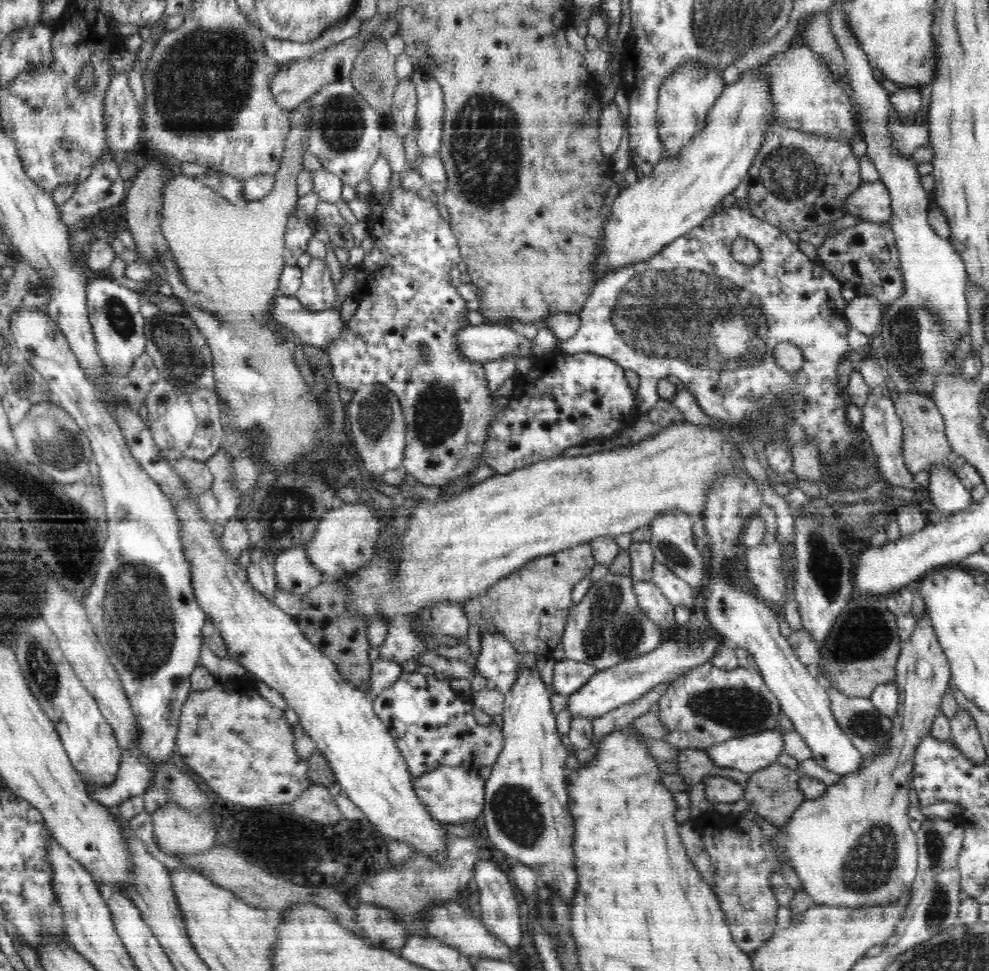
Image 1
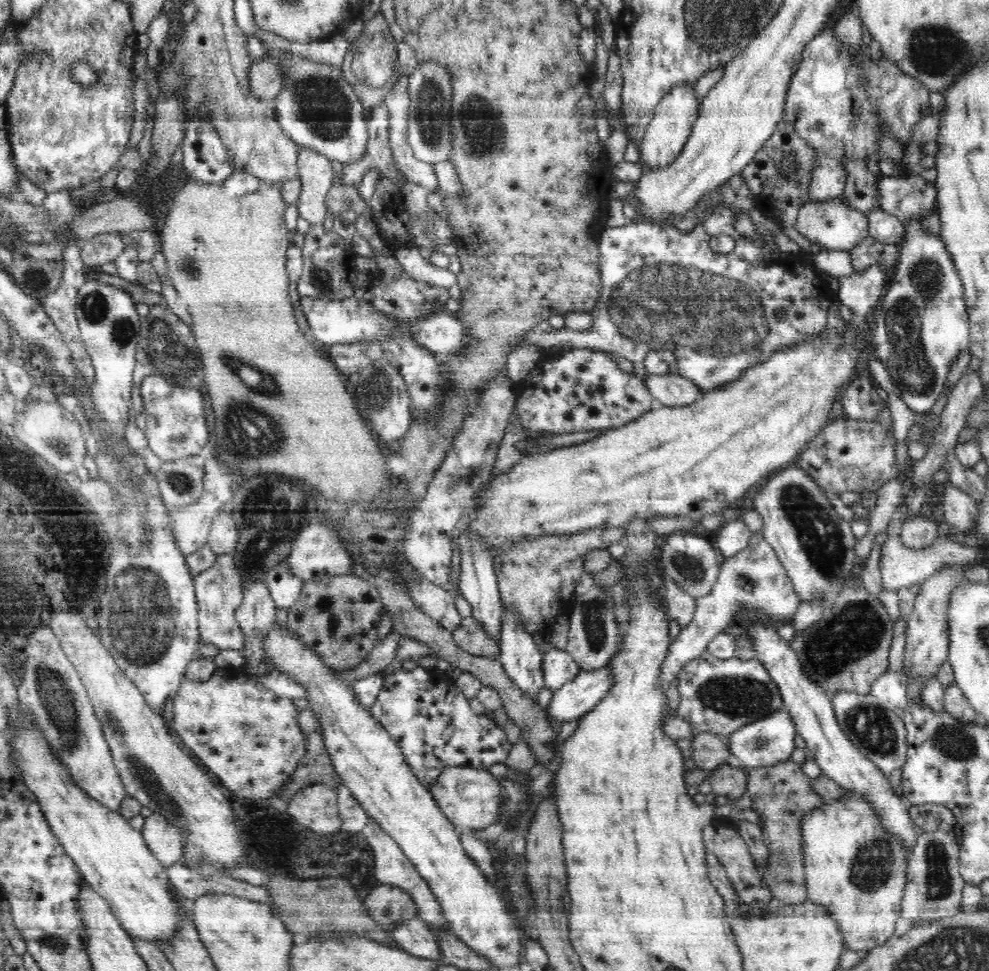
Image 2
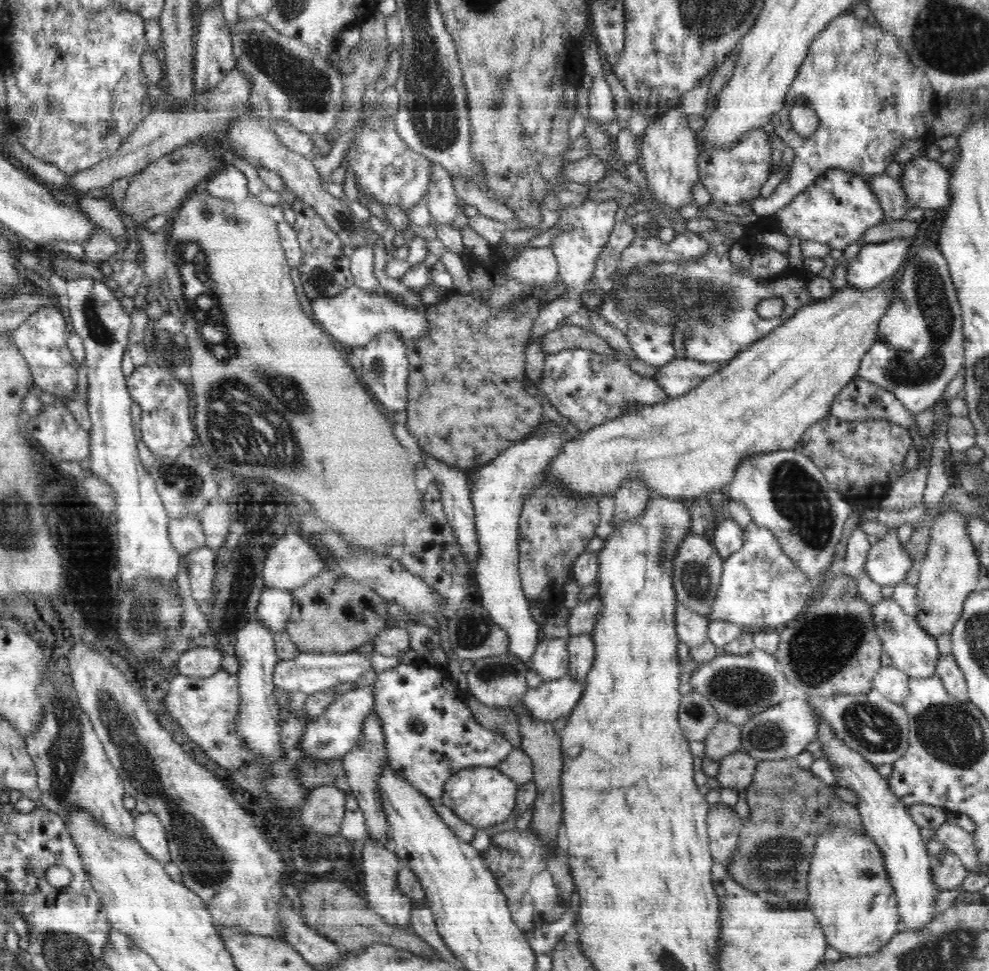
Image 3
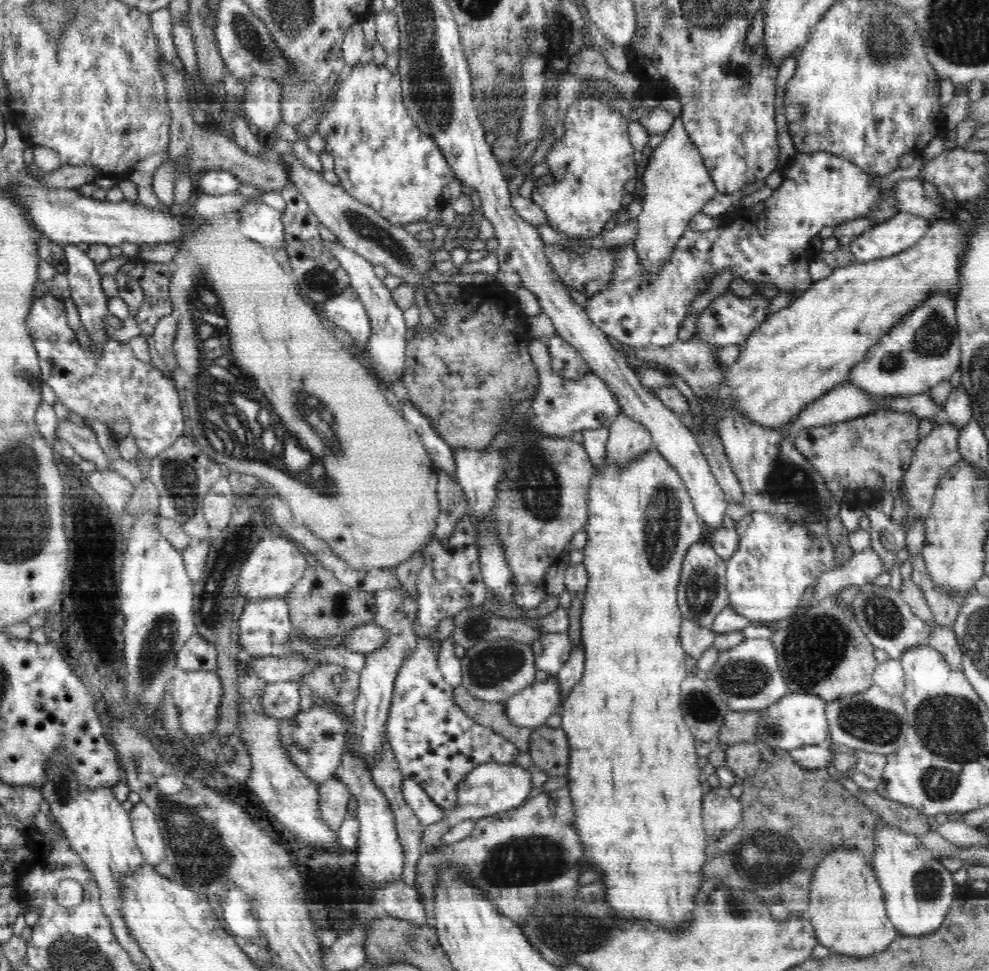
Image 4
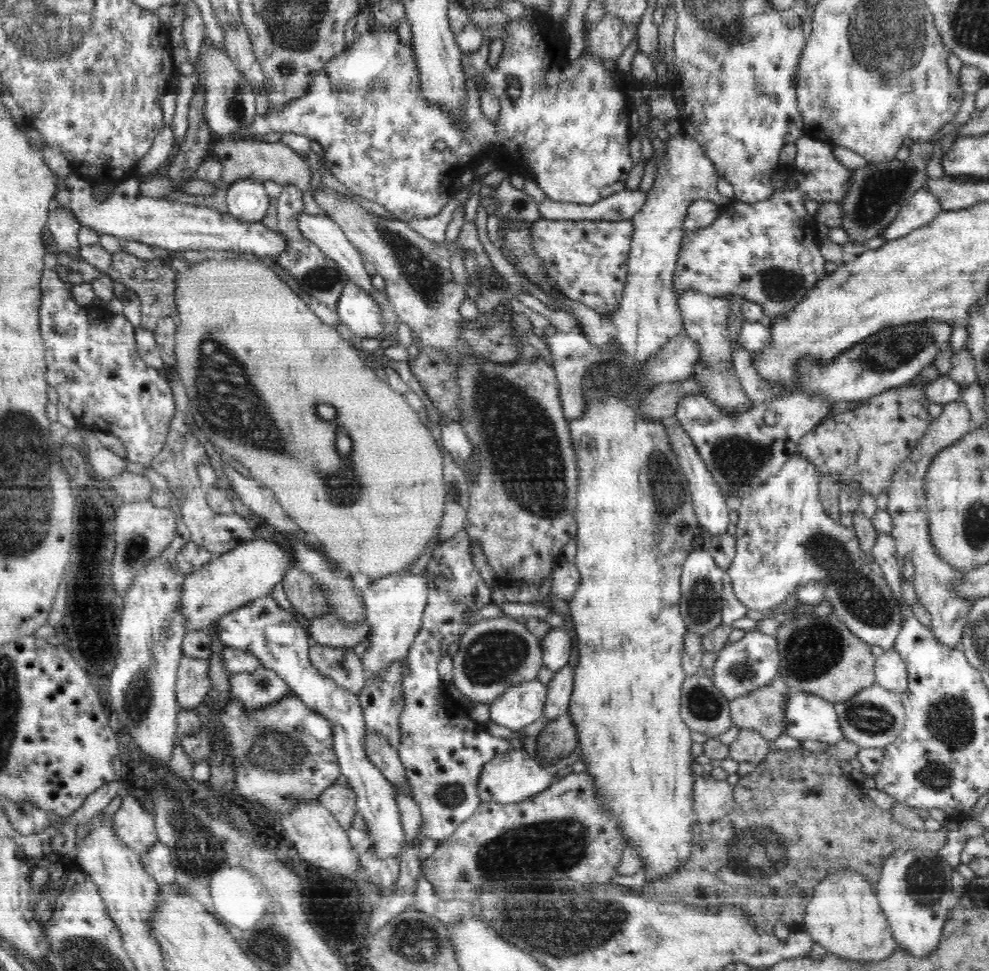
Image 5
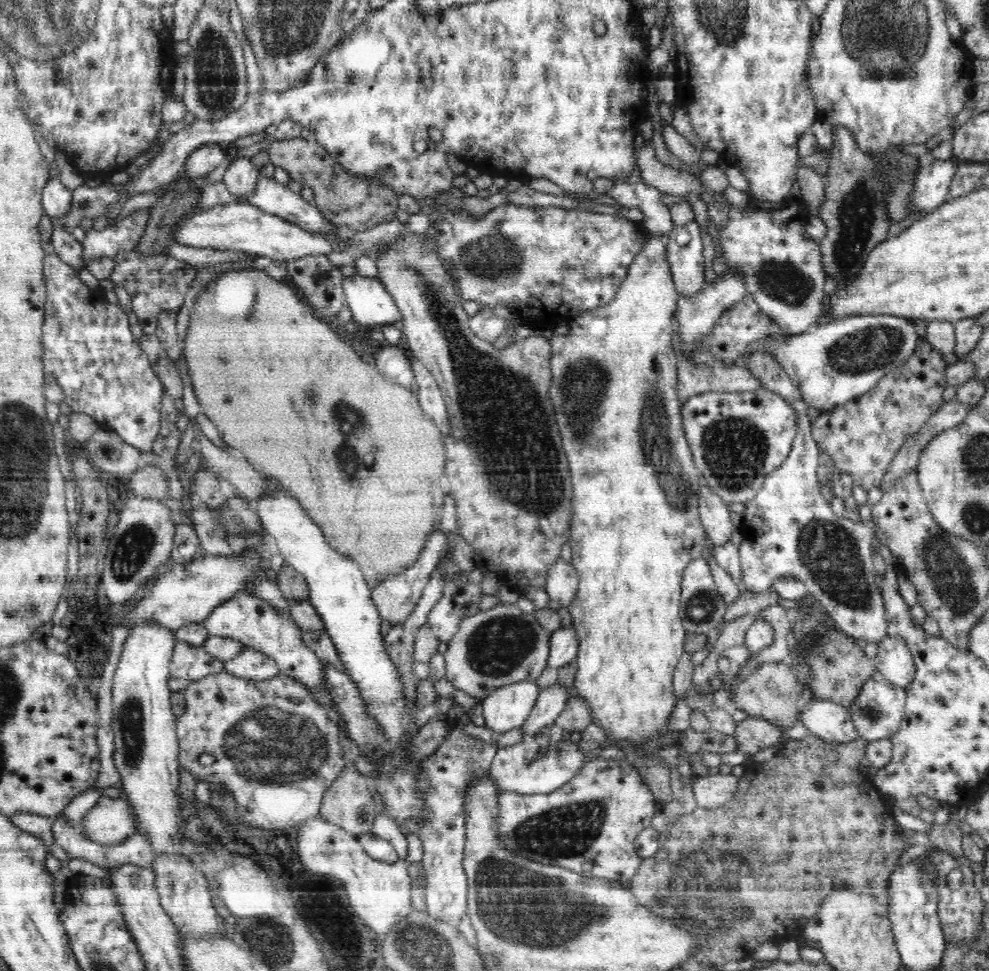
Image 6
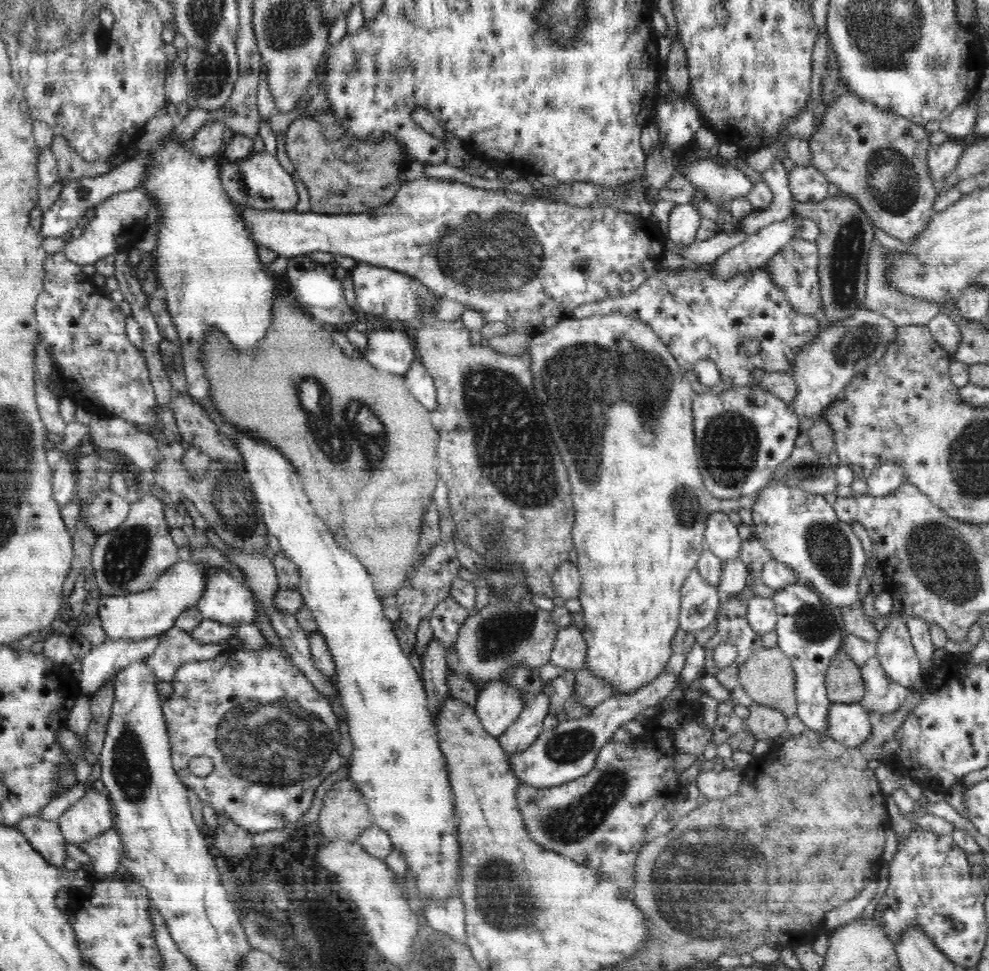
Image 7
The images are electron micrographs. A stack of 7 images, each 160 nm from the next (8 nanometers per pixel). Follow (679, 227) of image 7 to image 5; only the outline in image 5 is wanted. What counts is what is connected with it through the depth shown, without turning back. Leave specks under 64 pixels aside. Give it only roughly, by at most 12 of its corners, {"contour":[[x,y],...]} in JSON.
{"contour":[[688,290],[684,334],[702,349],[693,373],[728,415],[756,405],[732,364],[724,297]]}

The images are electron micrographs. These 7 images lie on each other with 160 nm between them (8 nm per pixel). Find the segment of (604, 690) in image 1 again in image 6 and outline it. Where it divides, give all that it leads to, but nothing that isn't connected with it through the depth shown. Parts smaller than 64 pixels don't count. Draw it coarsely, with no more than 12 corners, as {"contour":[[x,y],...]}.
{"contour":[[507,685],[481,700],[485,727],[522,727],[542,690]]}

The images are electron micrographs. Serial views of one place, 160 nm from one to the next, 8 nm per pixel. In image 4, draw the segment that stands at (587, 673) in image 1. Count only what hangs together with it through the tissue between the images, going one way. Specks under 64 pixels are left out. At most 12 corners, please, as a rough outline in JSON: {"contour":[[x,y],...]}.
{"contour":[[543,633],[531,647],[536,669],[558,675],[573,650],[566,633]]}

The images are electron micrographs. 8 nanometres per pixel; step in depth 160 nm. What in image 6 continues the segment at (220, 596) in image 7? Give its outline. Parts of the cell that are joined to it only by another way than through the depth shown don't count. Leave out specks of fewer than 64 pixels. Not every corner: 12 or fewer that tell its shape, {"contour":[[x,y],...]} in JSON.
{"contour":[[240,592],[203,620],[276,660],[326,710],[324,664],[288,610]]}

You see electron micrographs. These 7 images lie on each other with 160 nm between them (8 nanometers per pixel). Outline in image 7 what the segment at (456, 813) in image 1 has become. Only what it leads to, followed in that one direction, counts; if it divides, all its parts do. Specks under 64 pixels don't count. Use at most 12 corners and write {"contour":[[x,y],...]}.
{"contour":[[662,673],[542,732],[509,764],[521,784],[588,775],[622,724],[670,696]]}

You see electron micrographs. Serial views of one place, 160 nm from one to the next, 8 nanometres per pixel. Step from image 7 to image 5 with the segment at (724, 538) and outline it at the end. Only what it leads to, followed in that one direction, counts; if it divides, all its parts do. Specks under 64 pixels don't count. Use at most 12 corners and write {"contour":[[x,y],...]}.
{"contour":[[664,421],[700,526],[728,530],[730,514],[688,433]]}

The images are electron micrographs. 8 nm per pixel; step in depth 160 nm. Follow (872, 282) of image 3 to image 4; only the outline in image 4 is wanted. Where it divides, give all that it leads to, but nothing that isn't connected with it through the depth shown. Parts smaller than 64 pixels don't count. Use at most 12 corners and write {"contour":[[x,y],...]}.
{"contour":[[906,212],[849,242],[858,263],[914,246],[931,220]]}

